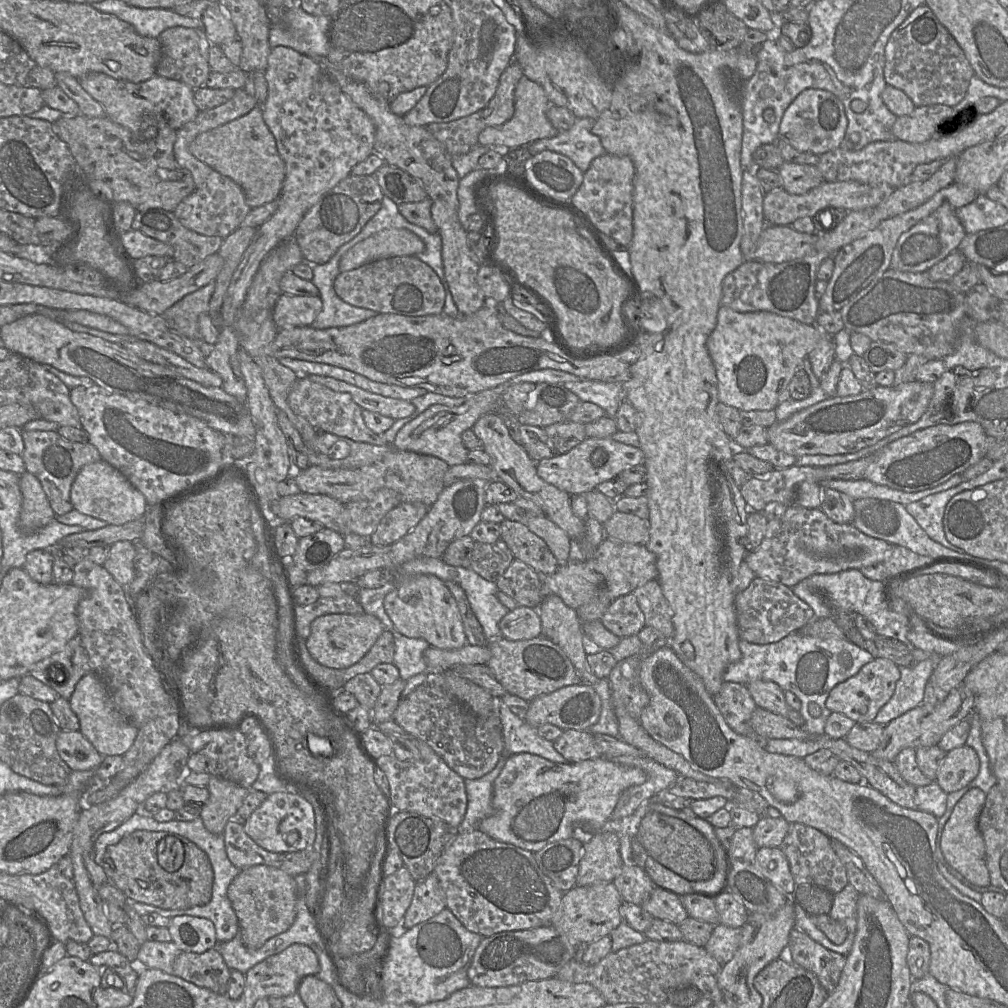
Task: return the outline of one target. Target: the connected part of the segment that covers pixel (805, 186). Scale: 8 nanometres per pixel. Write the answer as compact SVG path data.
M784 162L777 170L782 188L790 194L801 195L824 182L817 166Z

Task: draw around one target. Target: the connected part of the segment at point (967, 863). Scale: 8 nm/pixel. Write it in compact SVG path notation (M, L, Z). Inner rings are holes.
M980 788L969 789L955 804L940 839L940 847L946 861L970 882L982 887L990 885L990 876L985 862L985 843L978 828L978 818L985 799L986 793Z

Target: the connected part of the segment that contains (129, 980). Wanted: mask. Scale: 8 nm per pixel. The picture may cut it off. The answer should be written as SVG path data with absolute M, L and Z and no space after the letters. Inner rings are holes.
M114 947L105 952L93 954L89 962L97 967L107 967L112 970L114 976L119 980L119 985L122 986L123 983L126 990L133 994L141 968L136 966L135 963L131 963Z

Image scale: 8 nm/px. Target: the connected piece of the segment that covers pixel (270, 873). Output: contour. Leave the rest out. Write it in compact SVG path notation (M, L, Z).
M254 865L240 869L230 883L227 895L238 919L242 943L247 950L261 948L270 938L287 931L295 921L297 884L294 877L275 867Z

